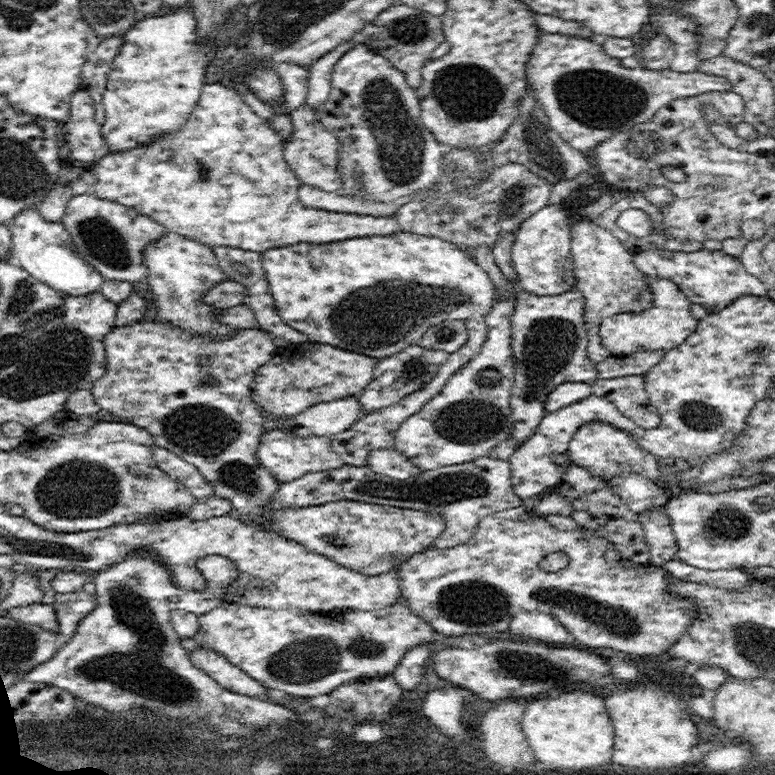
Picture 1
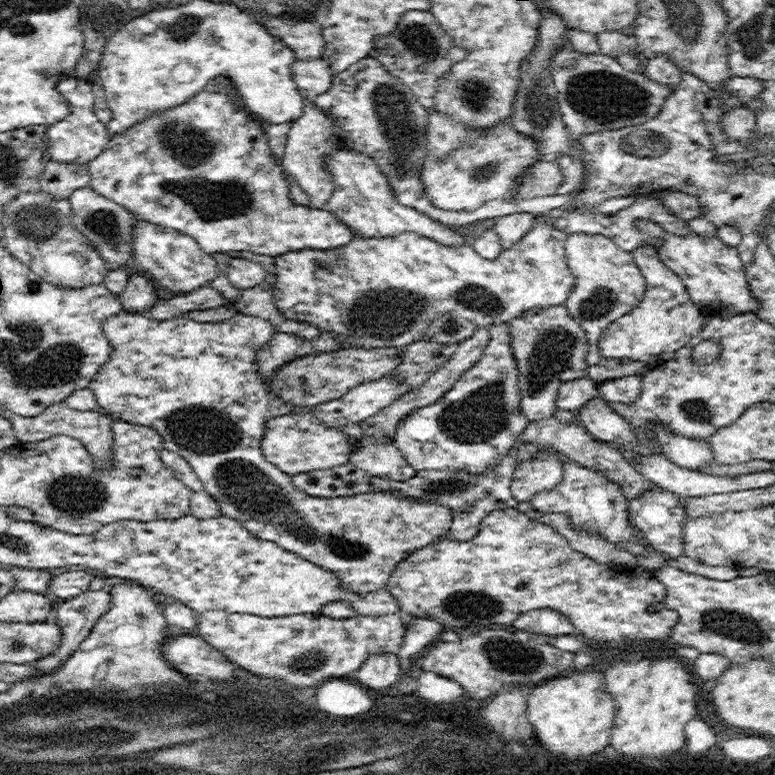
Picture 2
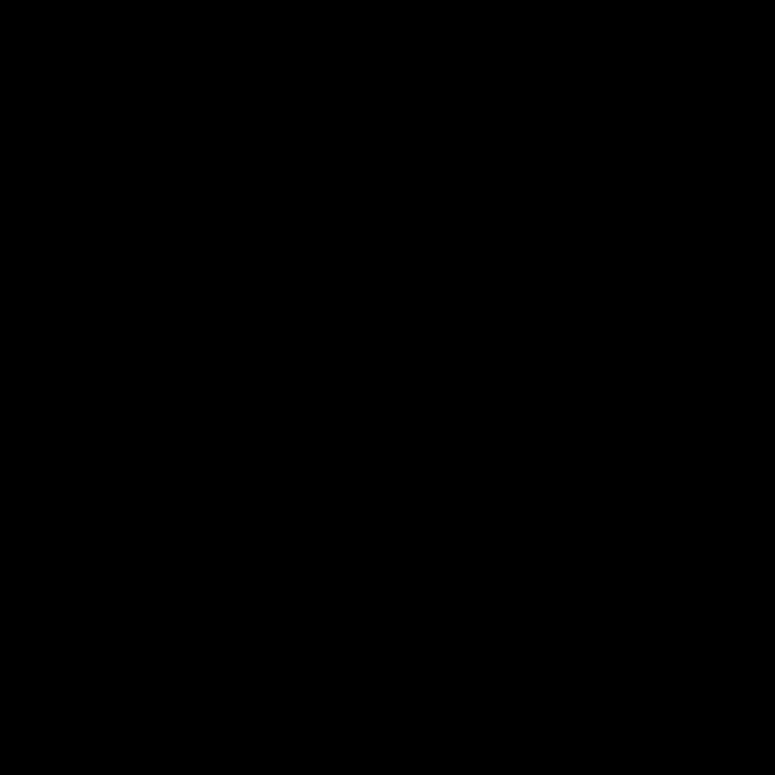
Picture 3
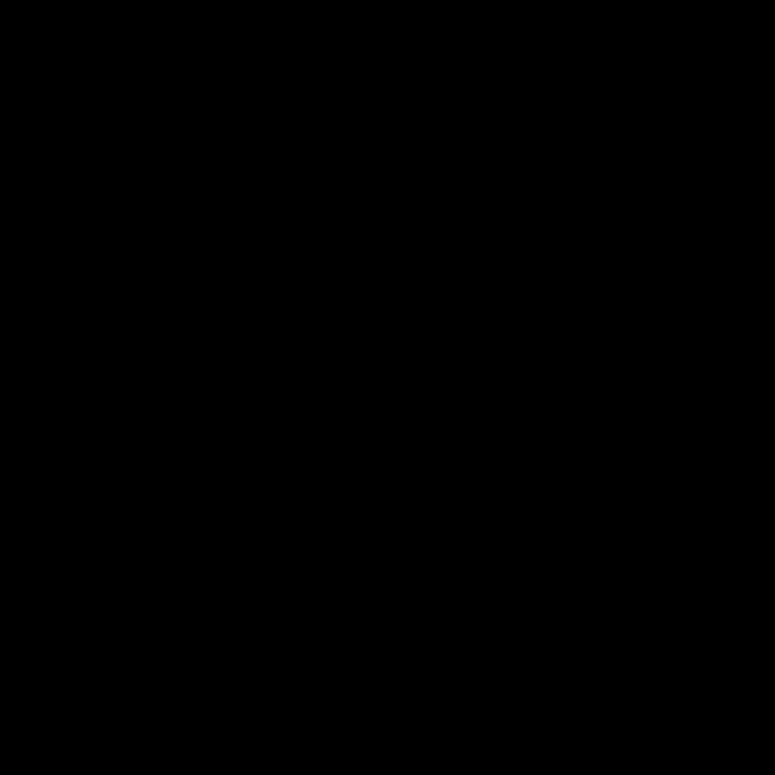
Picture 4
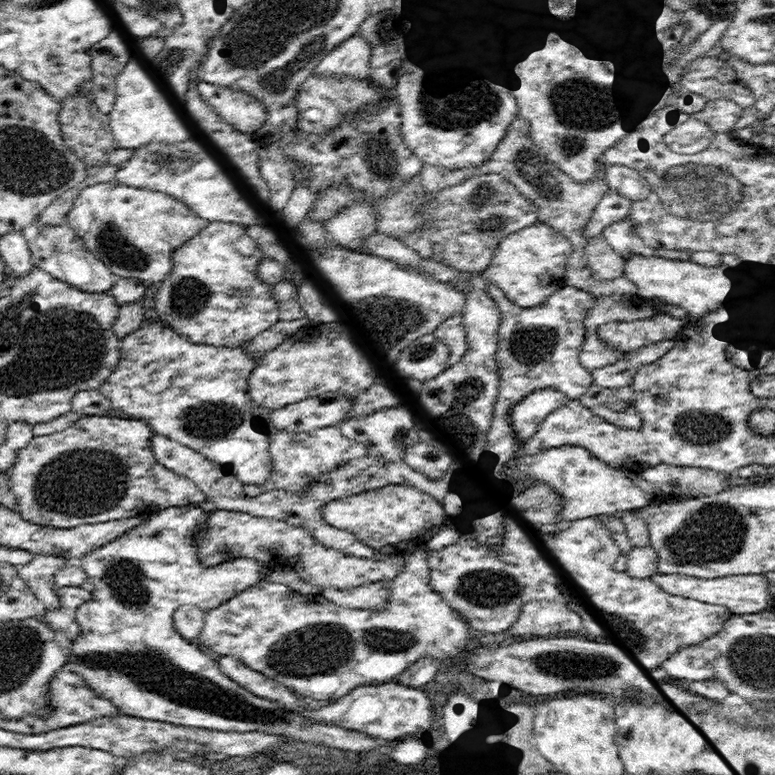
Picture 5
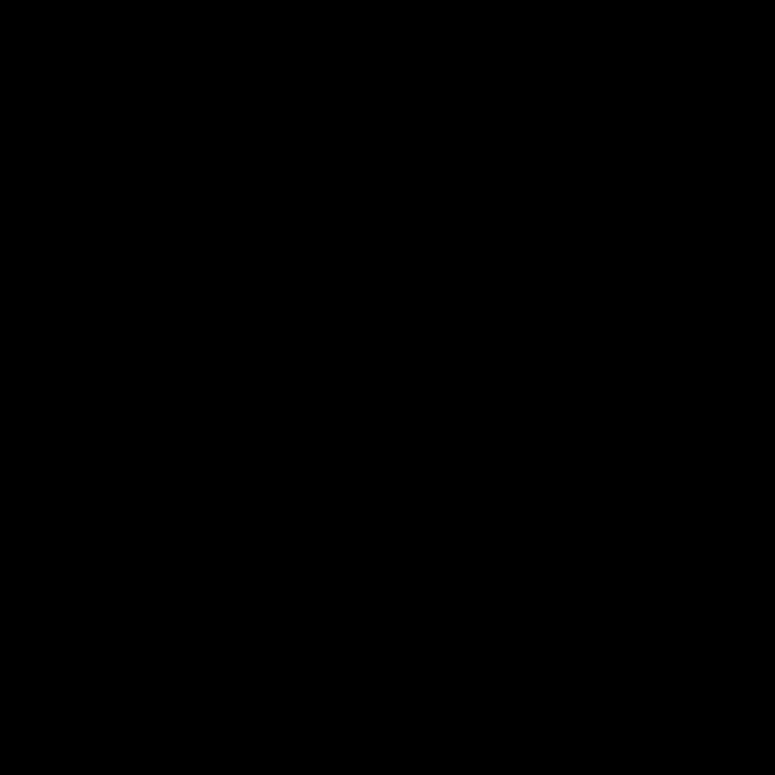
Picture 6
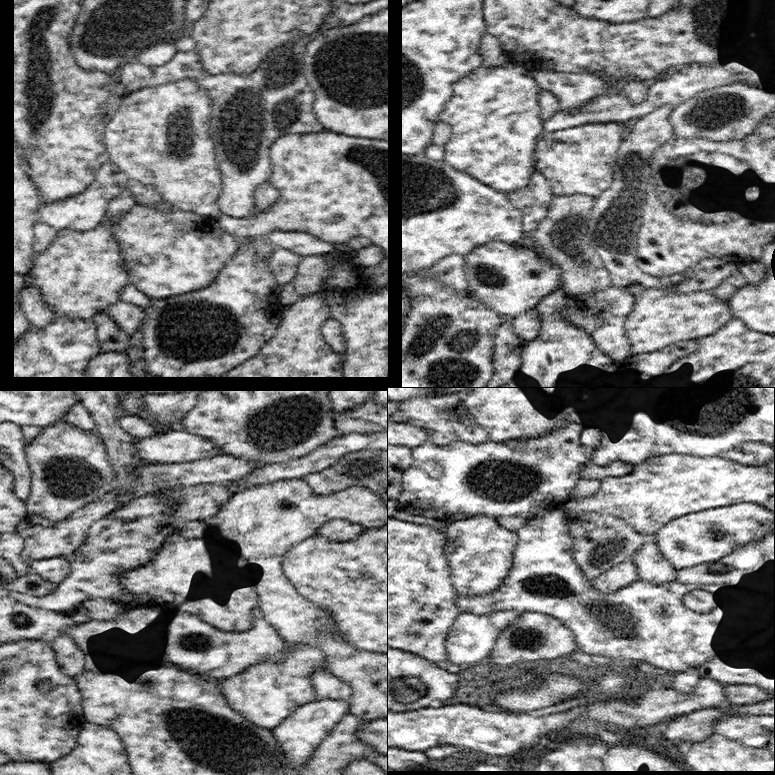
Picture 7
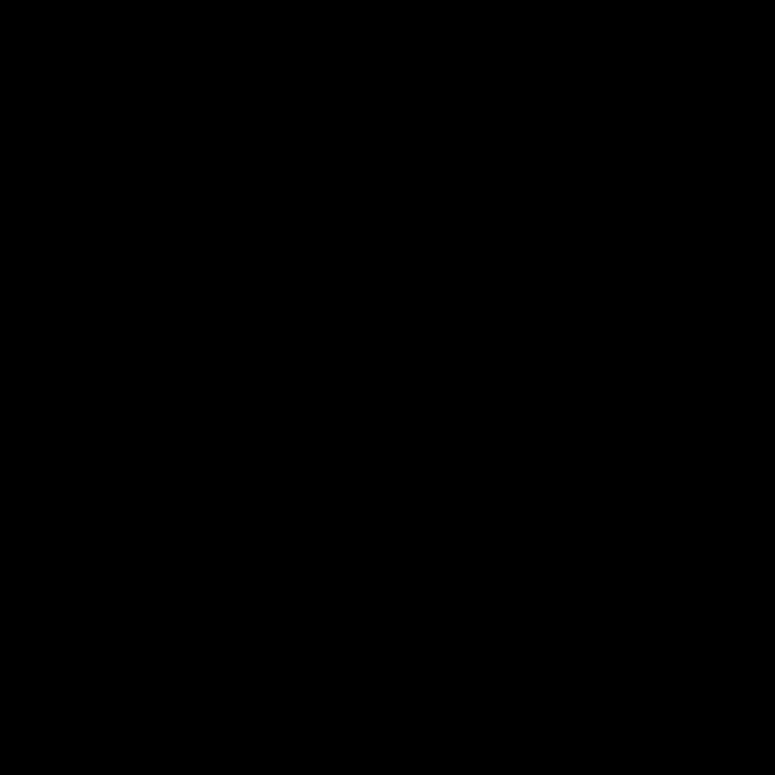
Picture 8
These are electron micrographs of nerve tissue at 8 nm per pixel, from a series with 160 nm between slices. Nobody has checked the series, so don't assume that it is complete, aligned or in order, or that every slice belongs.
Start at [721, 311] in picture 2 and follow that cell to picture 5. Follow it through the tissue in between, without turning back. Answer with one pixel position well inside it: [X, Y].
[700, 289]

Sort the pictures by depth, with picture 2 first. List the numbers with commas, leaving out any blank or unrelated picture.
2, 1, 5, 7

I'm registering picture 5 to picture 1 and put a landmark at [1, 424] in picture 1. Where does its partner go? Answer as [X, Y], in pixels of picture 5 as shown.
[4, 422]

